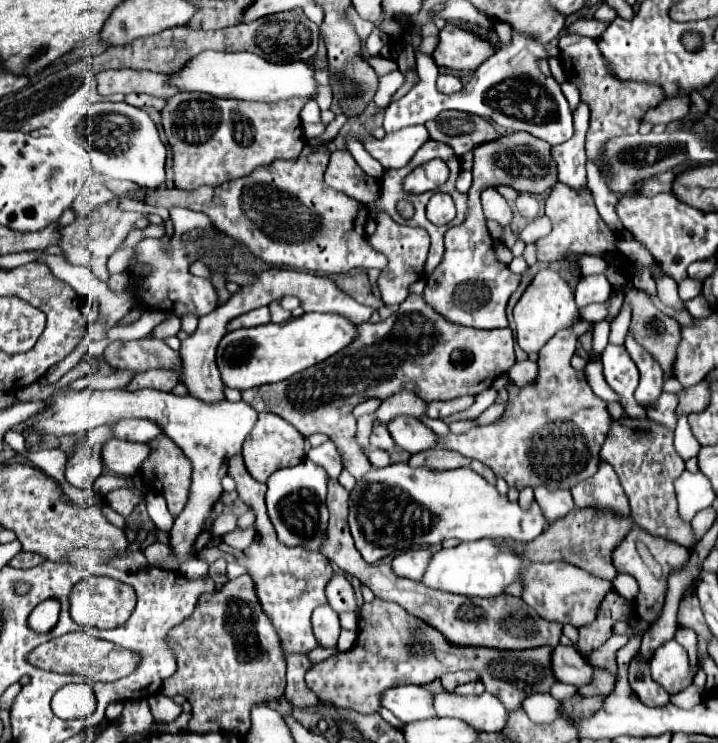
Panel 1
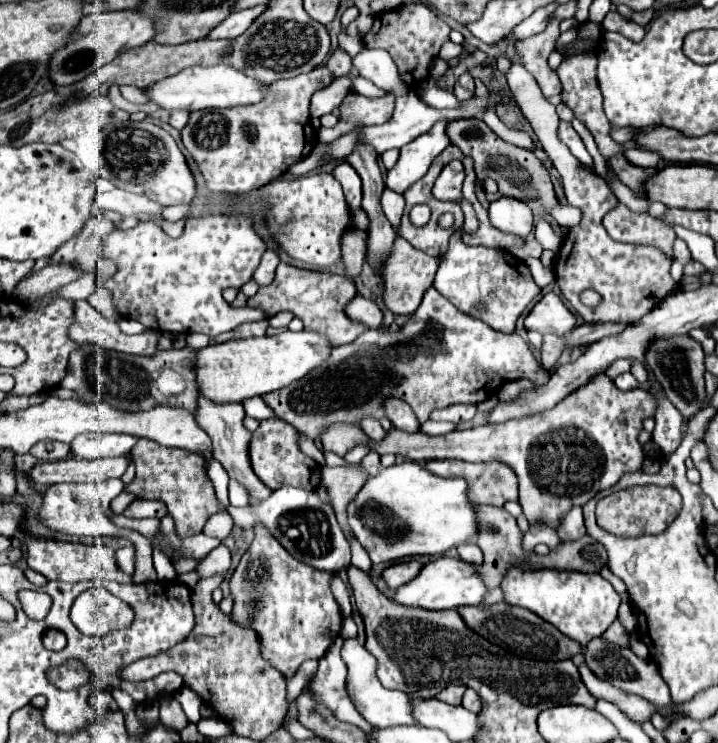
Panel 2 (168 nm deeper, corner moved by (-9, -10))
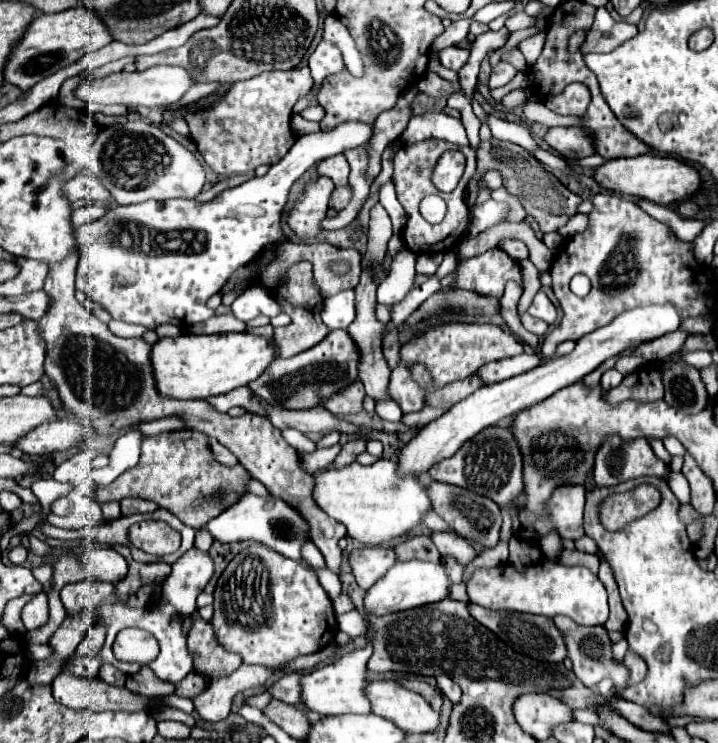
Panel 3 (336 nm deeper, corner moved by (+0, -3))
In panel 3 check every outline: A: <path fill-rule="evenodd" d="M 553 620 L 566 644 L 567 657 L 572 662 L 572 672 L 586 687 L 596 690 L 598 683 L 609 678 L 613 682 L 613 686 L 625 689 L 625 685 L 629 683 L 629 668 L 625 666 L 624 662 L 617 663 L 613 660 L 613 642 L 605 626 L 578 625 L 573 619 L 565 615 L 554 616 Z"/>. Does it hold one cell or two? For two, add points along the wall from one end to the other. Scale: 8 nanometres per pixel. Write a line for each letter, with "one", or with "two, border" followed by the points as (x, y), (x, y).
A: one

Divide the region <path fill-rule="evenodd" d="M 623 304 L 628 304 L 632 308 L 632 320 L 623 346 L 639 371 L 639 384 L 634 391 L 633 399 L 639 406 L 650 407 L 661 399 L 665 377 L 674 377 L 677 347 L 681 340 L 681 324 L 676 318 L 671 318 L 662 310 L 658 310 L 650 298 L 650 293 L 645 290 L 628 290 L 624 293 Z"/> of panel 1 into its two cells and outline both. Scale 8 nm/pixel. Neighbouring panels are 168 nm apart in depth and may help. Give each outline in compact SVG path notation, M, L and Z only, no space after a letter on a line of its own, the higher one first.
M638 288L628 290L624 293L623 304L628 304L632 308L632 320L627 335L630 335L638 345L642 346L642 349L646 350L654 360L657 360L666 378L674 377L677 347L681 340L681 324L676 318L671 318L662 310L658 310L650 298L650 293L645 290Z
M630 335L625 336L627 355L633 360L633 364L639 371L639 384L634 391L634 401L639 406L650 407L661 399L664 393L664 371L659 367L657 360L654 360L642 346L638 345Z

